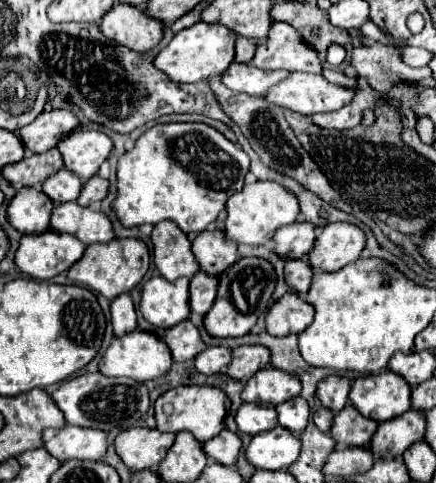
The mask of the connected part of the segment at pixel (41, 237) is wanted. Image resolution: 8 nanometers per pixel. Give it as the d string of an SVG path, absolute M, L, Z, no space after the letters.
M47 230L43 234L25 234L21 238L21 246L15 254L15 264L19 270L31 278L37 280L49 280L65 270L69 270L71 264L75 264L85 252L83 242L79 238L71 238L71 234L55 234L55 230Z

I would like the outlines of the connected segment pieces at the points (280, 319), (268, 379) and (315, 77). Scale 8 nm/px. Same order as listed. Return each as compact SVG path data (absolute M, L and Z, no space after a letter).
M291 290L271 306L267 314L267 332L273 336L299 334L313 322L313 314L315 308Z
M263 368L255 376L249 378L245 390L241 394L243 402L267 402L281 404L299 396L301 382L293 374L283 374L283 370Z
M293 72L289 78L273 86L265 98L277 106L313 116L317 112L333 112L351 104L355 94L355 88L331 84L321 74Z

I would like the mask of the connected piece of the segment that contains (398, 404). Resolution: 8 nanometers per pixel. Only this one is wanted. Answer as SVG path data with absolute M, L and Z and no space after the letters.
M391 370L365 374L353 382L349 400L363 416L383 422L411 410L411 386Z

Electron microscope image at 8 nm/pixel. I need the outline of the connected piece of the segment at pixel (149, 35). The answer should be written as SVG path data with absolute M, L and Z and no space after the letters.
M115 4L103 16L99 28L107 38L143 54L161 42L165 26L163 22L147 16L143 8Z

